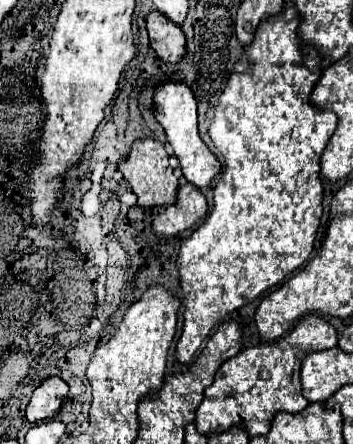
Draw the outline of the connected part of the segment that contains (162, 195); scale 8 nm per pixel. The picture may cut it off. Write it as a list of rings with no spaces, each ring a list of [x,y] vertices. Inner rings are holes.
[[[138,139],[134,141],[128,157],[120,163],[120,173],[130,183],[132,191],[138,195],[140,207],[156,207],[156,205],[170,205],[176,203],[176,191],[178,191],[178,179],[172,173],[172,167],[168,165],[168,153],[164,145],[156,139]]]

